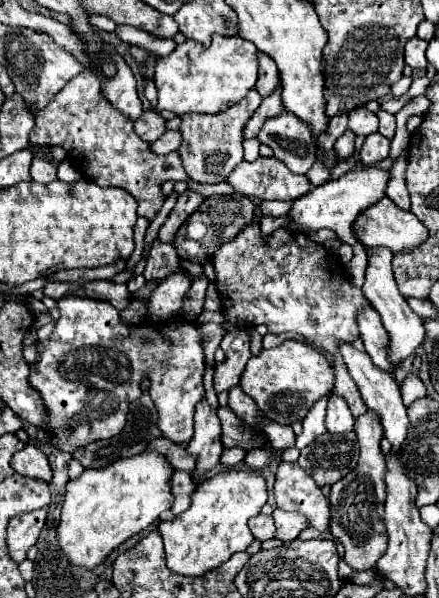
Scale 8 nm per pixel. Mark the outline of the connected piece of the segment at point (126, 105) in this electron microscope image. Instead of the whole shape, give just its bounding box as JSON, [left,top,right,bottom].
[100,44,142,122]

